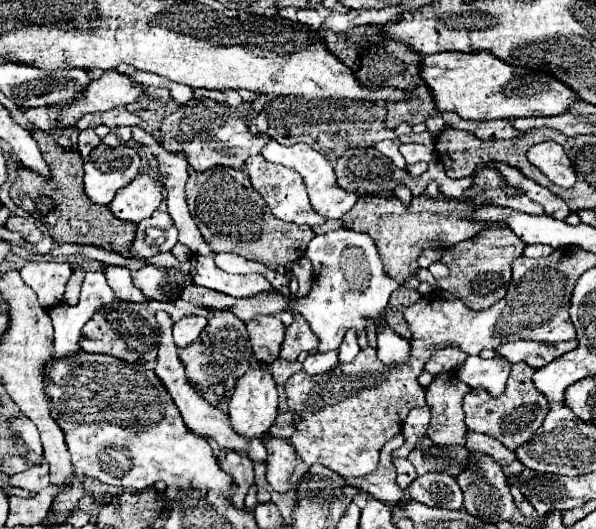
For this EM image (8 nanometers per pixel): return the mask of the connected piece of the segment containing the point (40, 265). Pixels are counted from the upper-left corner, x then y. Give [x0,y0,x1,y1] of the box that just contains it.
[20,262,72,308]

